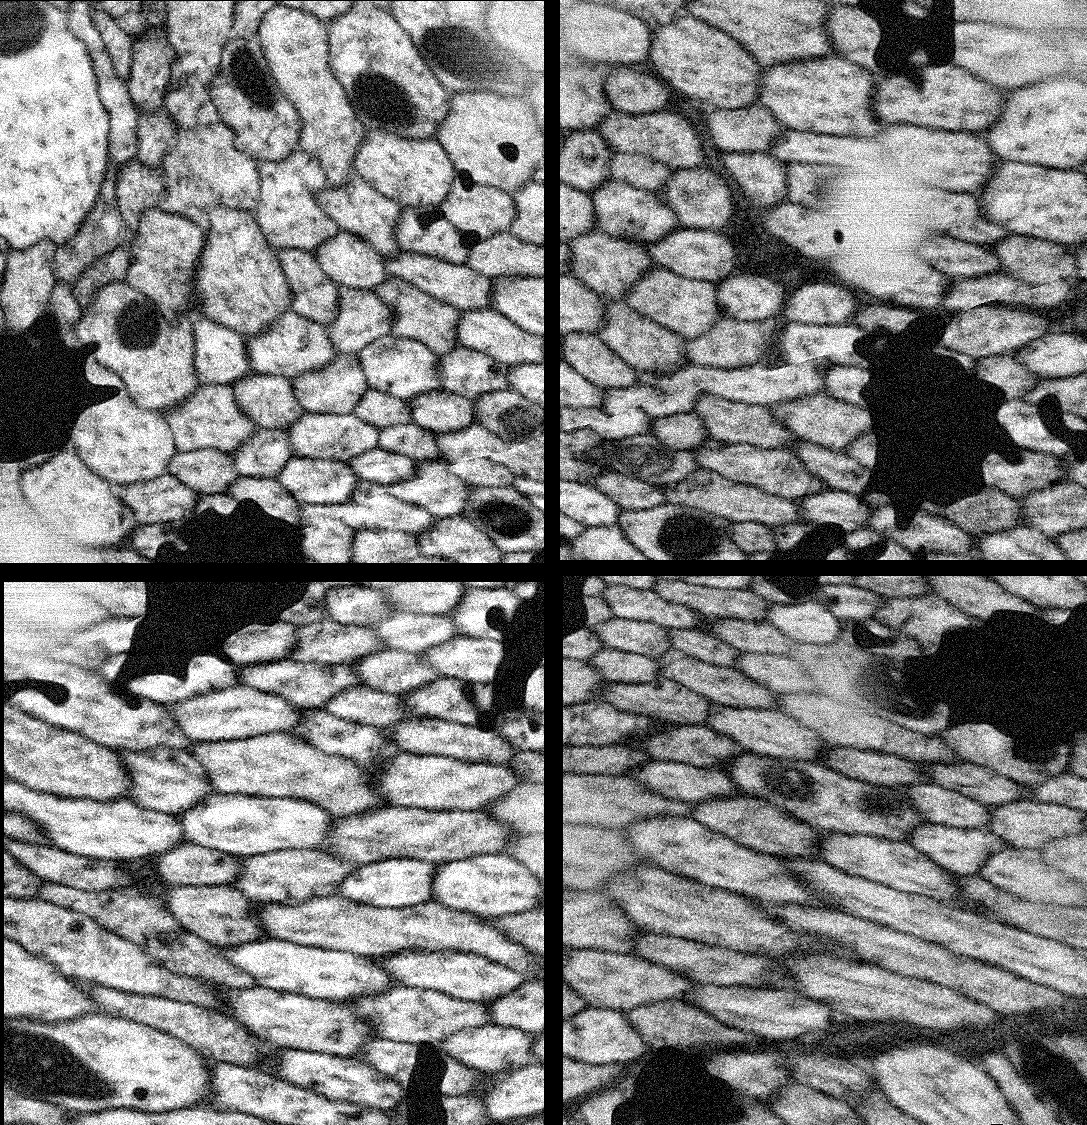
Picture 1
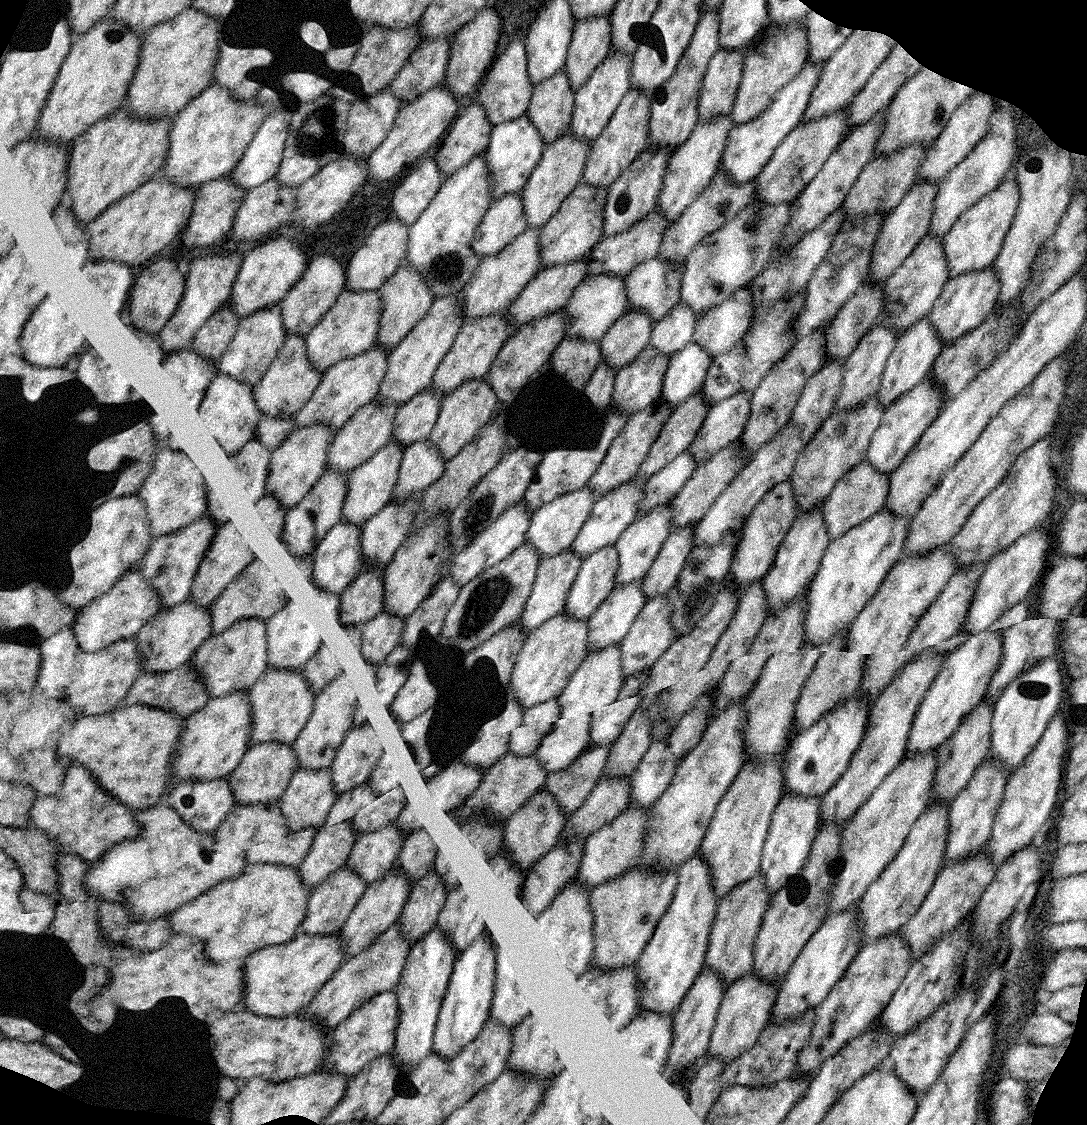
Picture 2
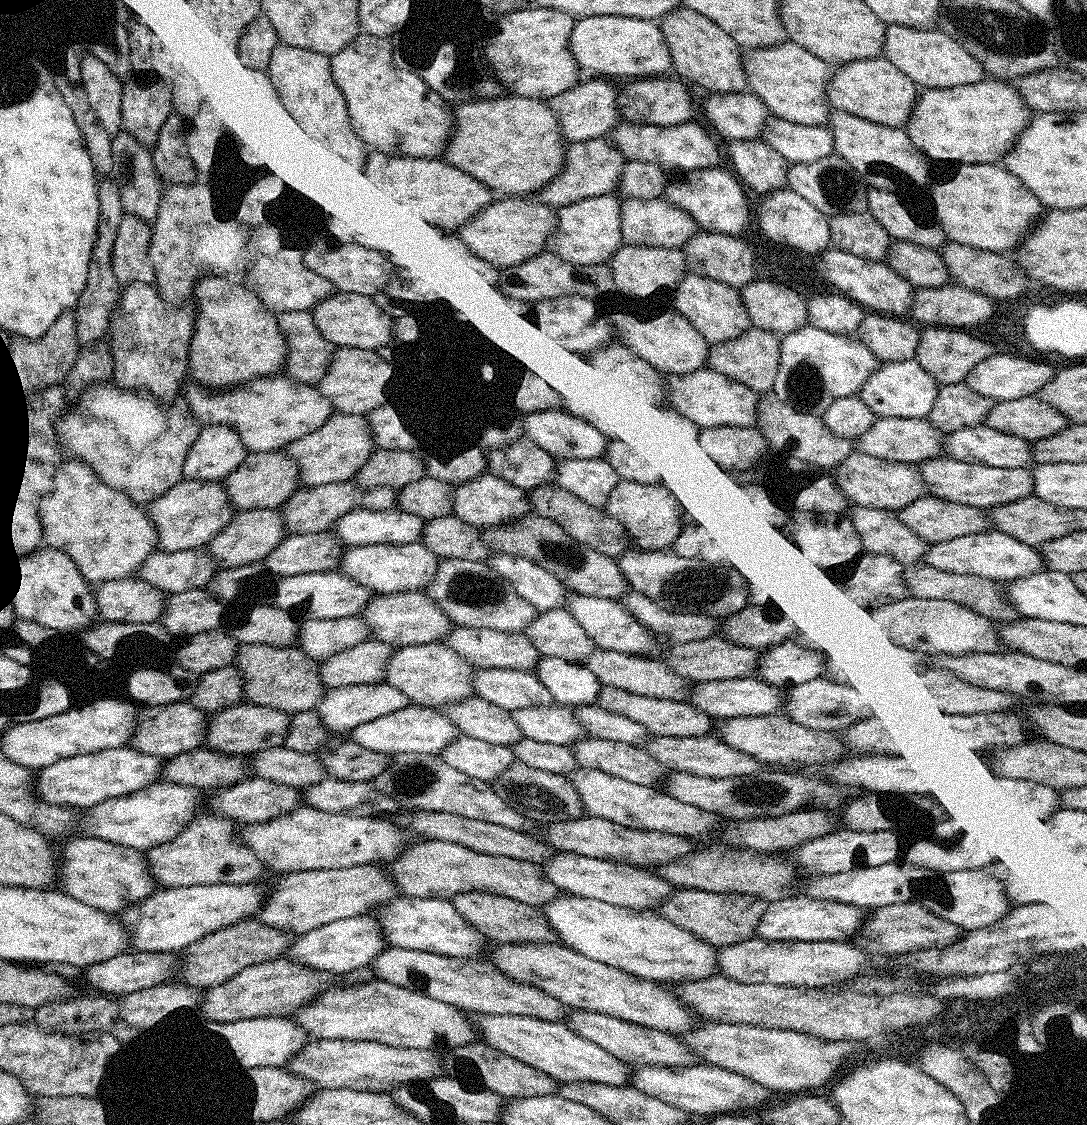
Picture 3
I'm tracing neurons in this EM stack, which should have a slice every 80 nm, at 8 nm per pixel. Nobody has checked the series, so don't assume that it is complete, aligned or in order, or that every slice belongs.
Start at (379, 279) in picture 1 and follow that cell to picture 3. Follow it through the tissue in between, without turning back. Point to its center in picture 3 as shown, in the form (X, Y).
(350, 320)

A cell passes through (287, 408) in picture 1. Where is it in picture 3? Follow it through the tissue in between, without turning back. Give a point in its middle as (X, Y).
(261, 480)

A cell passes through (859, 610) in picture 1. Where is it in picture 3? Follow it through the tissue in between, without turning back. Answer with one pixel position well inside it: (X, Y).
(785, 665)

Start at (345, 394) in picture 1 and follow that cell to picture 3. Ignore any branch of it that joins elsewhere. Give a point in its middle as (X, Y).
(340, 448)

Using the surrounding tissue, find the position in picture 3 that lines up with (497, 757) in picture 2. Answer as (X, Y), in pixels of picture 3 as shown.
(332, 656)

